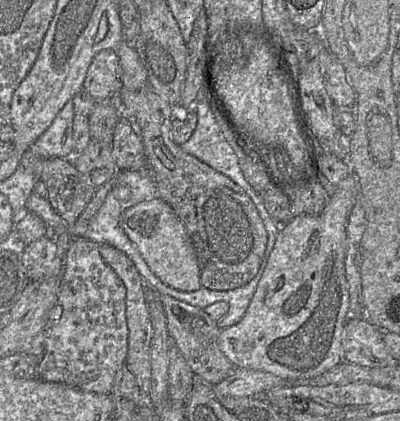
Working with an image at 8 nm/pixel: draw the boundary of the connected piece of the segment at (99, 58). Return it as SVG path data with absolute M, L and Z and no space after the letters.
M112 49L101 50L88 68L83 89L99 102L114 98L121 86L117 54Z

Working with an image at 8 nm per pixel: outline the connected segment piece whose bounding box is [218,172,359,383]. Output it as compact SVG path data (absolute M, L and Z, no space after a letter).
M350 172L332 191L324 210L318 215L300 215L292 218L288 223L280 227L275 245L269 255L267 265L258 283L251 303L240 322L220 330L218 346L227 359L238 368L260 370L271 373L290 383L297 383L316 378L331 370L343 359L343 335L347 318L351 315L349 308L349 285L345 275L346 256L346 225L351 210L359 197L359 183L355 175Z

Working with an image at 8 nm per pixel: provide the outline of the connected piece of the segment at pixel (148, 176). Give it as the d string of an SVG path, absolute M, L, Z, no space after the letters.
M203 84L196 95L193 108L197 113L196 128L191 137L185 143L180 145L181 149L187 154L184 154L184 156L167 156L167 158L159 157L159 159L148 159L150 172L119 170L114 176L112 189L107 194L101 208L87 225L84 233L85 238L92 240L99 245L110 245L124 252L135 264L146 286L154 289L155 291L163 289L163 287L150 273L151 269L137 249L136 245L127 236L120 223L123 212L141 202L160 197L172 207L179 220L183 223L195 248L200 268L201 284L203 287L210 290L233 290L249 283L256 276L259 270L267 245L268 235L264 223L255 204L247 193L229 177L214 170L204 162L197 159L194 155L194 151L197 151L207 156L207 158L212 158L209 160L215 160L216 158L231 168L235 168L232 166L238 166L237 162L240 162L238 155L226 140L215 119L204 95Z

